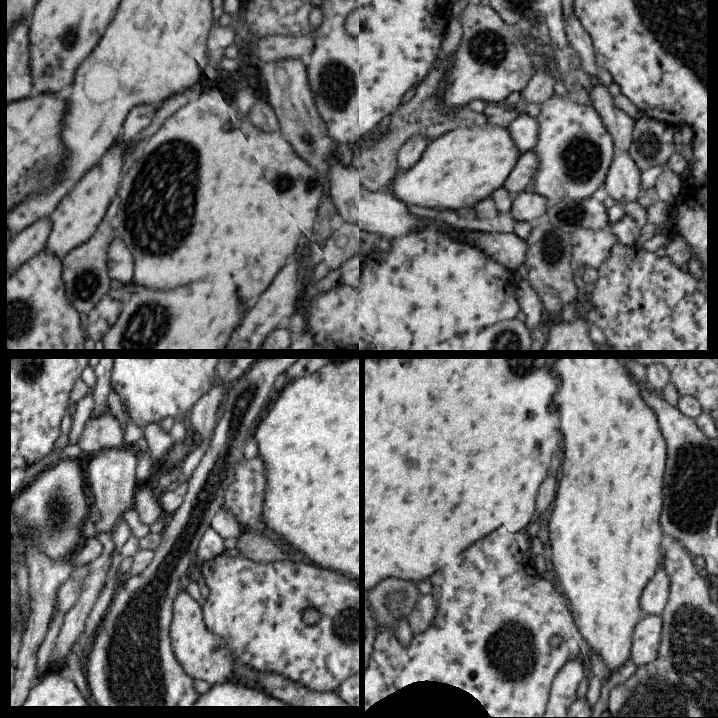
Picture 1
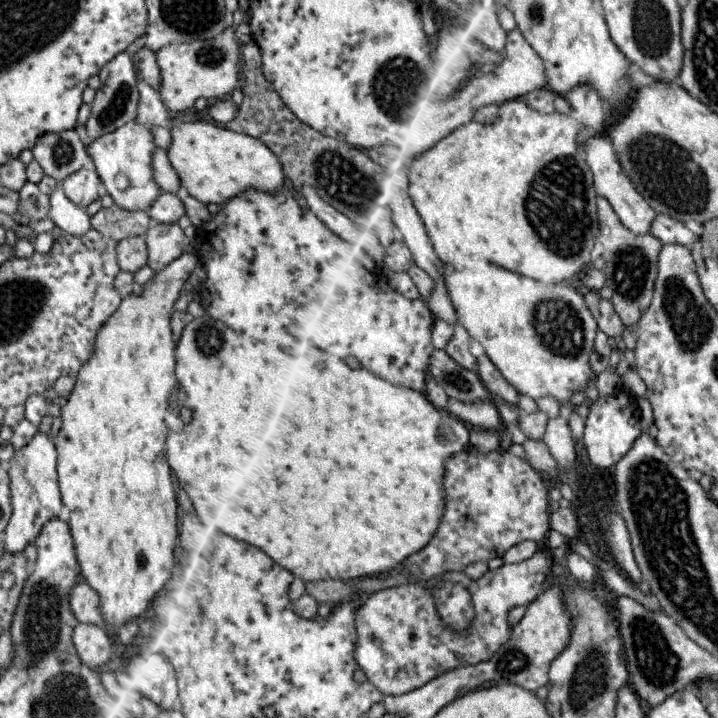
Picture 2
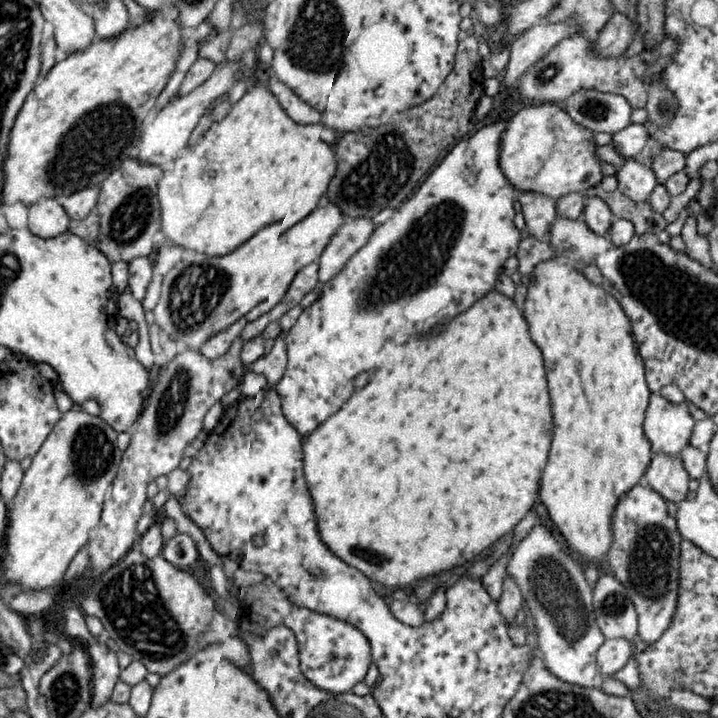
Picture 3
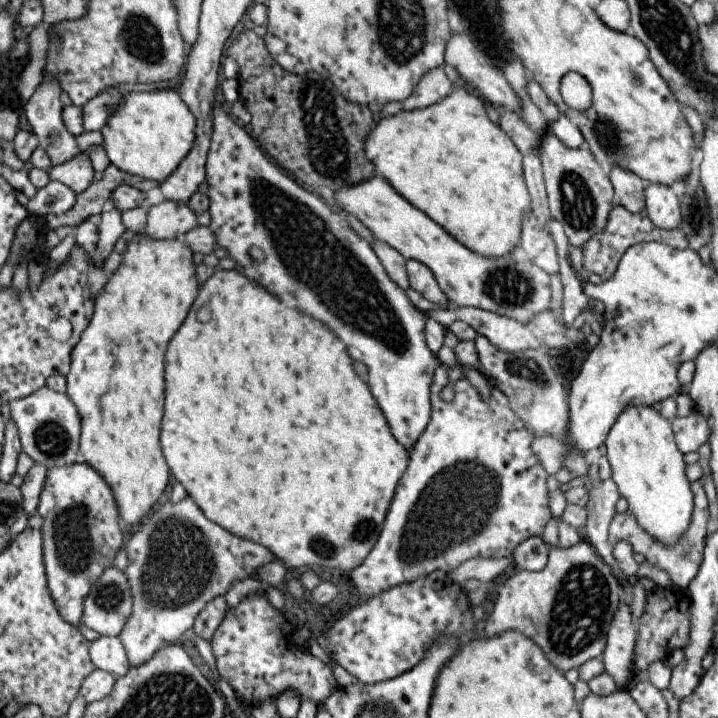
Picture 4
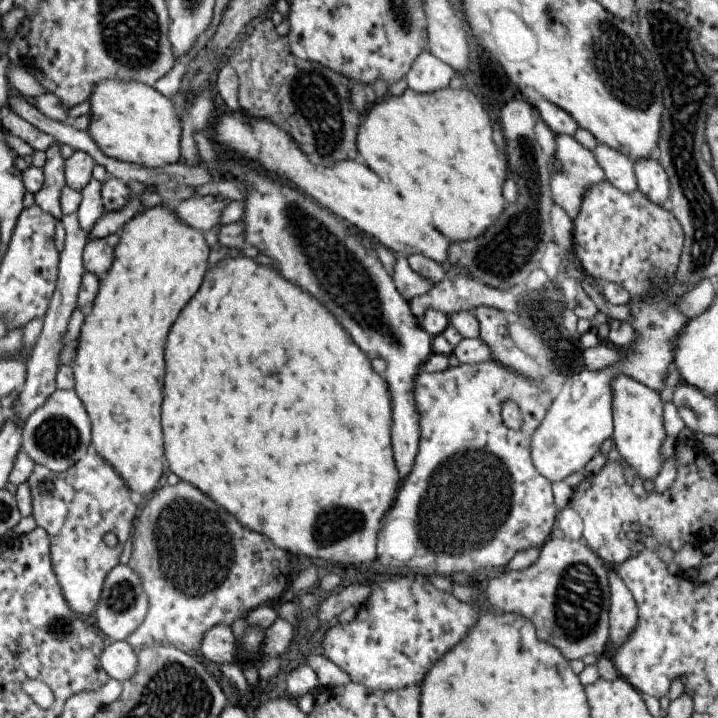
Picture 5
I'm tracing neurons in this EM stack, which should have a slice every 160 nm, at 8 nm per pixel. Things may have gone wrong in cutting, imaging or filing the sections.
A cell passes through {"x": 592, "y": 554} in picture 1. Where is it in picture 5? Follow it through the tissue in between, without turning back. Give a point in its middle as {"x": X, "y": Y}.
{"x": 117, "y": 364}

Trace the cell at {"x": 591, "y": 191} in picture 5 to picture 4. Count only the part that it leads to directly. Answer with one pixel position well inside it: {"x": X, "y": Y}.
{"x": 600, "y": 256}

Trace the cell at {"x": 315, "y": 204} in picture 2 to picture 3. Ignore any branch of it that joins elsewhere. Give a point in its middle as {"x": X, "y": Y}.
{"x": 354, "y": 234}

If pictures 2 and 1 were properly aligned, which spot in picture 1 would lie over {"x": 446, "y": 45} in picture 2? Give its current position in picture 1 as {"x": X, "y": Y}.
{"x": 281, "y": 33}

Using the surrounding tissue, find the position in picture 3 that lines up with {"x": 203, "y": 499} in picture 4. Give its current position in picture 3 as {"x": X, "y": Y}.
{"x": 512, "y": 506}

